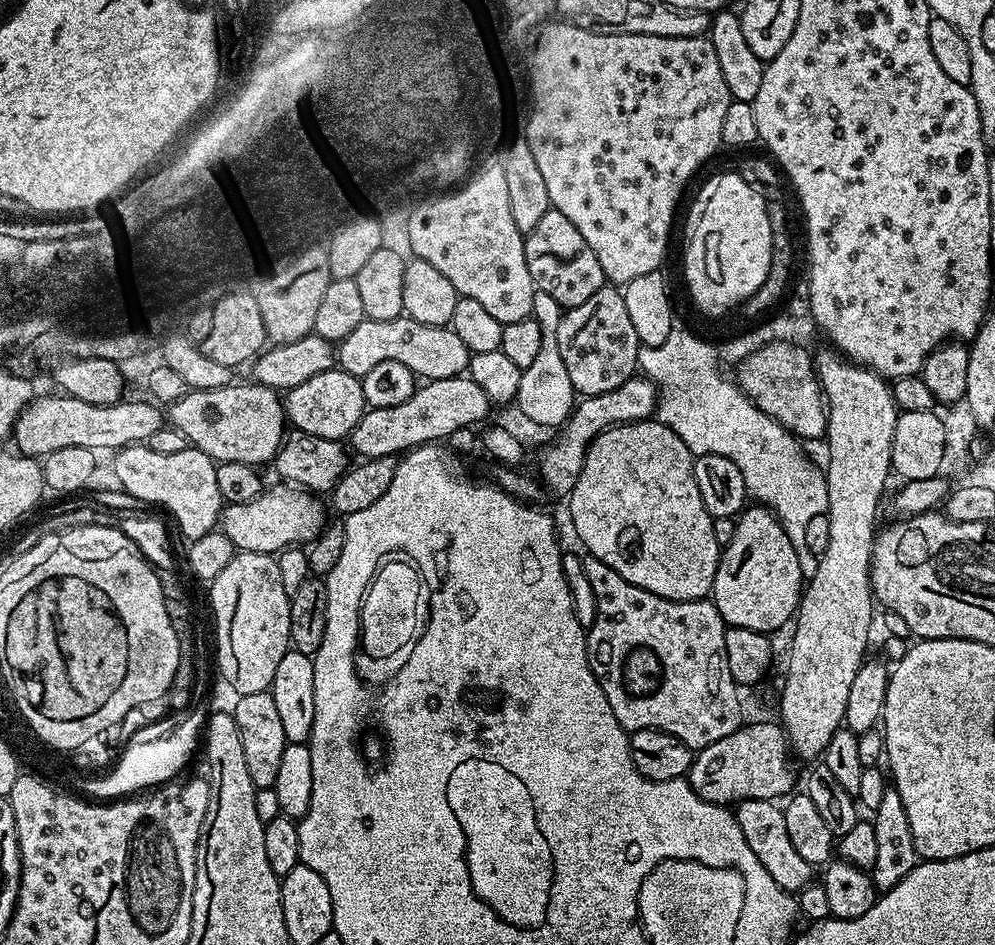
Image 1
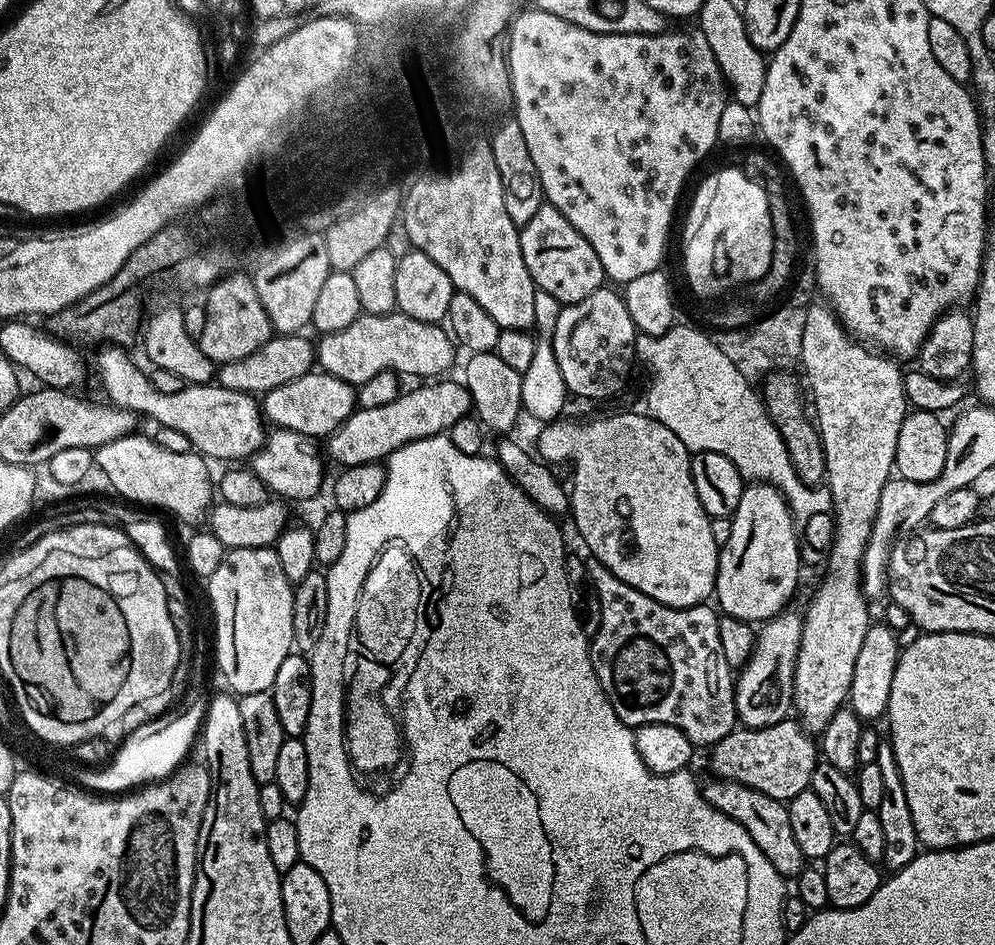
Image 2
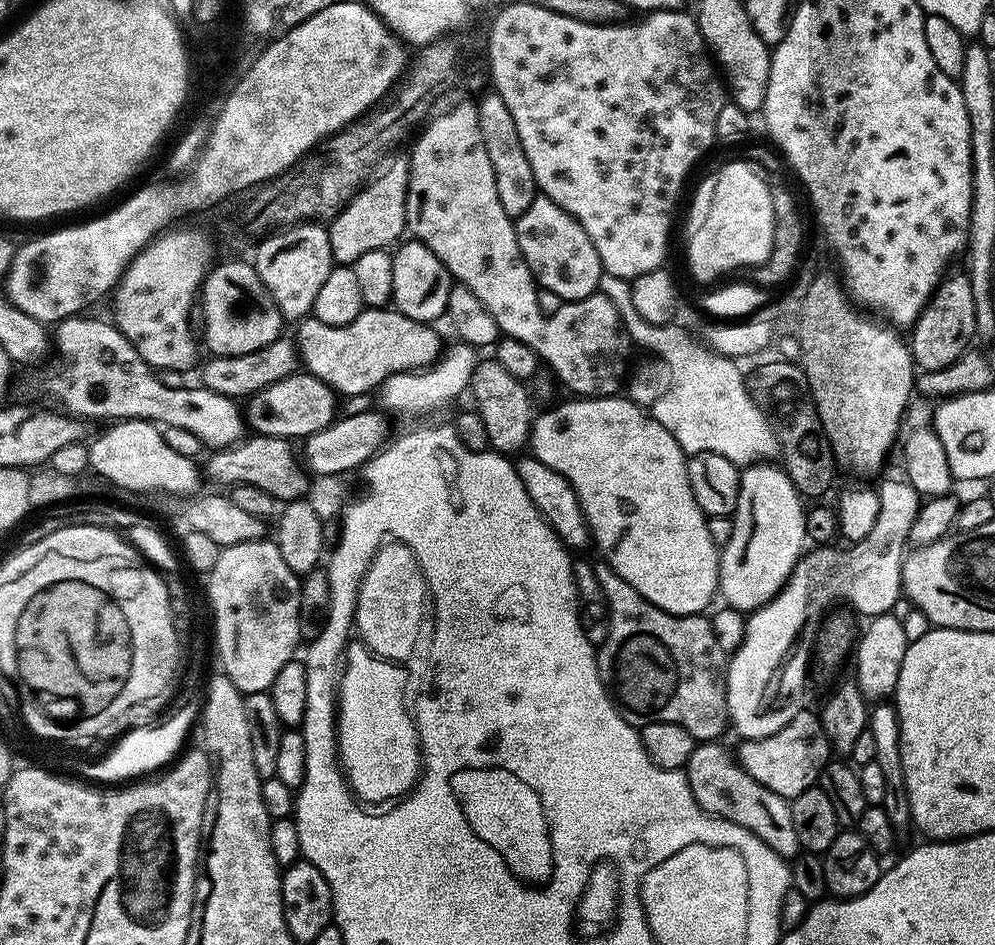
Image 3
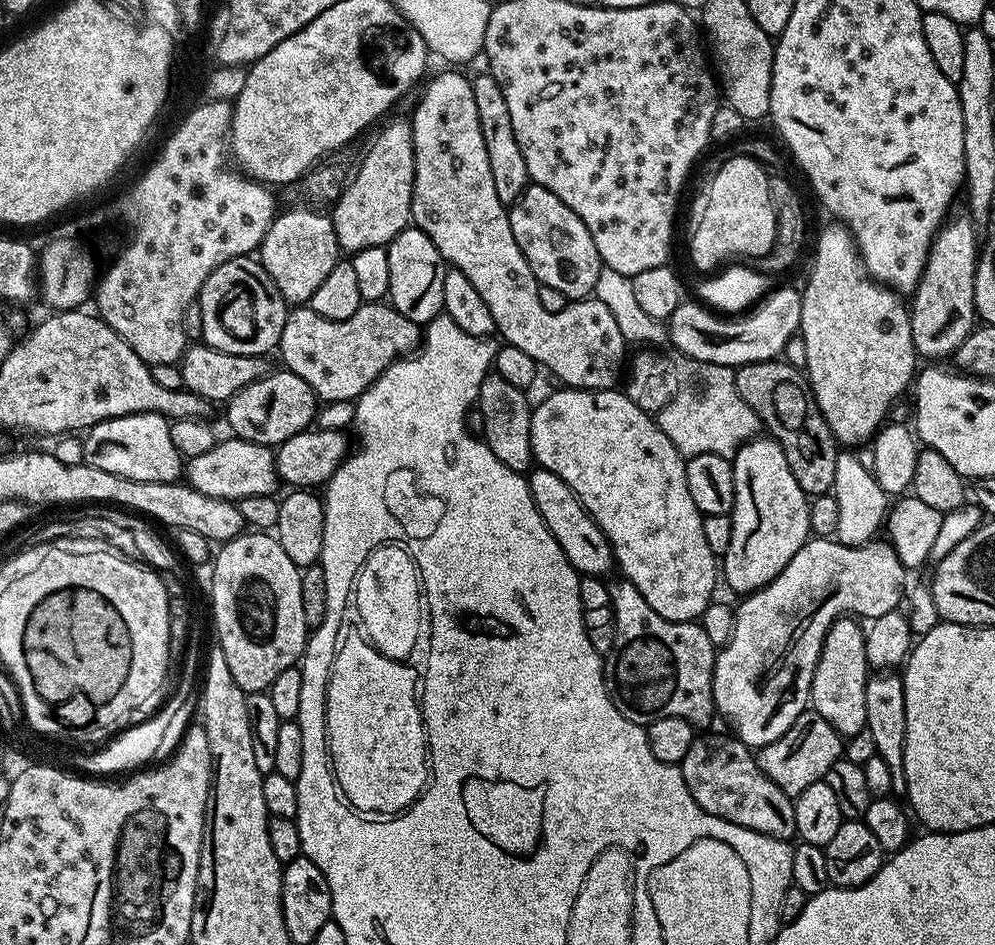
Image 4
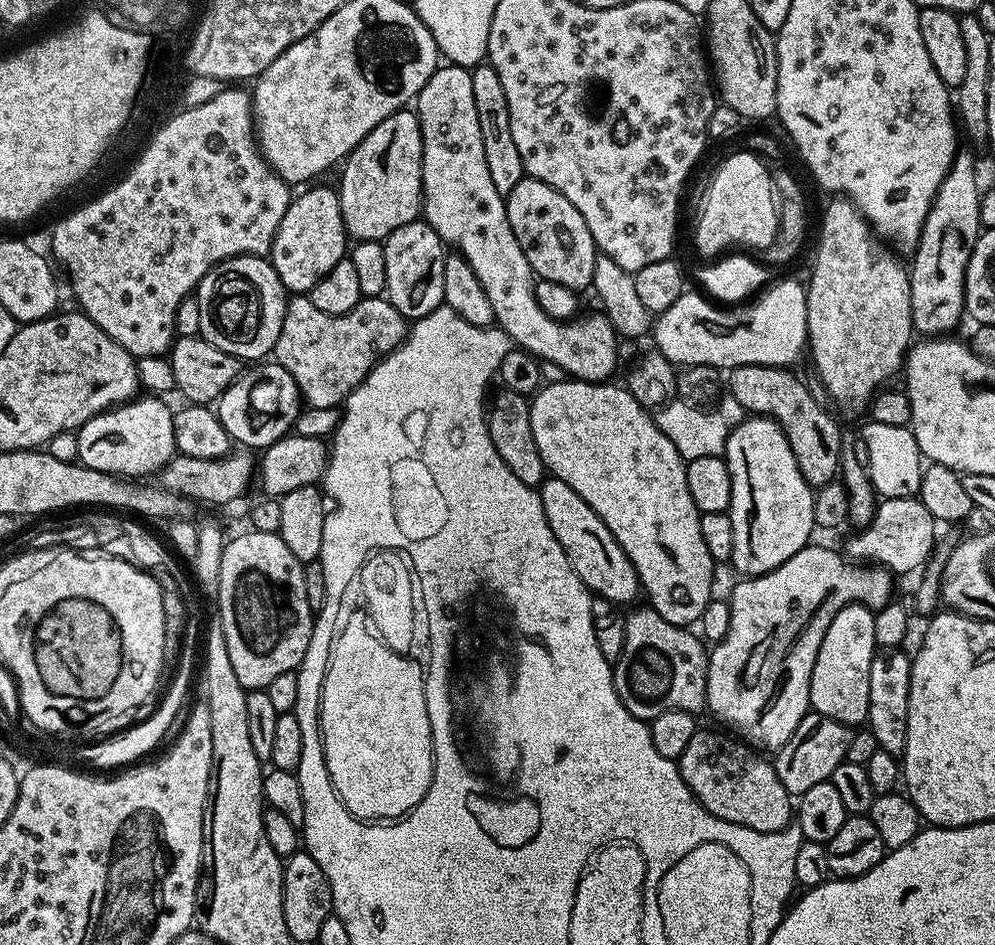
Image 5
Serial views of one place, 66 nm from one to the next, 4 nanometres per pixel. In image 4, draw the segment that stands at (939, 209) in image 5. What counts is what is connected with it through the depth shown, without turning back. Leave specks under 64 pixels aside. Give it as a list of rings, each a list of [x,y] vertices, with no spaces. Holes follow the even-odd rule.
[[[969,215],[949,219],[937,232],[928,251],[926,266],[912,293],[909,307],[911,338],[919,357],[951,357],[976,326],[974,278],[979,260],[976,224]]]

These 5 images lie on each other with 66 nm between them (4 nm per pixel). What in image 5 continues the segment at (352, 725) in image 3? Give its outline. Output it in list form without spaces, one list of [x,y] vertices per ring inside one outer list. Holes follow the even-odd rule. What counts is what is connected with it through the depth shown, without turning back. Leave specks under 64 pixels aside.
[[[360,616],[344,628],[344,636],[336,636],[332,641],[328,668],[330,670],[325,671],[324,682],[318,689],[318,740],[320,736],[324,743],[322,763],[341,789],[352,788],[352,815],[369,822],[395,822],[422,802],[432,781],[432,731],[429,716],[424,716],[424,675],[412,664],[396,660],[392,652],[384,652],[384,648],[364,632],[364,620],[360,620]]]

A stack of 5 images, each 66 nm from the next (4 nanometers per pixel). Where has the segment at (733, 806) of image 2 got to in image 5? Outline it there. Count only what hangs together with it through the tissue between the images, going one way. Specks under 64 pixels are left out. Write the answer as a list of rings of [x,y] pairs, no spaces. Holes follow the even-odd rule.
[[[697,730],[680,755],[680,777],[688,783],[707,812],[731,824],[759,832],[777,832],[794,820],[794,800],[778,778],[771,759],[763,760],[743,739],[731,740],[720,732]]]

